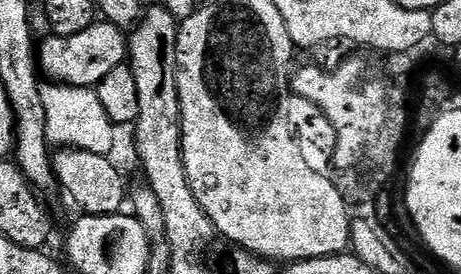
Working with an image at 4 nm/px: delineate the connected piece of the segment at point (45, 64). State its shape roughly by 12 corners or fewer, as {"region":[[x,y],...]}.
{"region":[[96,22],[48,35],[37,64],[48,81],[94,88],[129,56],[125,32]]}

